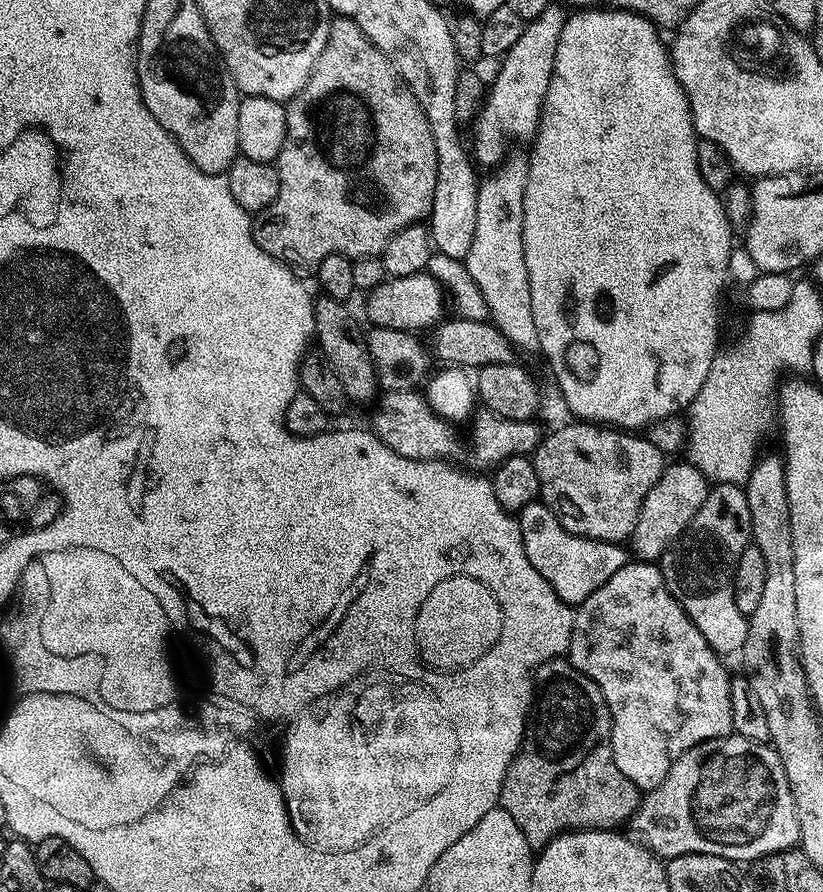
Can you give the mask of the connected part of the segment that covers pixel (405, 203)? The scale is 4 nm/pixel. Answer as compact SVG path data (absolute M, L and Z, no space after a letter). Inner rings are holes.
M336 16L329 23L326 46L322 46L322 54L318 54L318 62L314 62L310 78L302 86L297 96L287 101L286 107L286 138L282 142L282 150L274 161L280 179L278 198L270 202L266 210L255 213L252 220L252 241L266 254L270 254L281 264L288 265L293 270L308 268L315 270L330 254L342 254L349 258L358 256L380 256L384 247L403 228L411 224L421 223L431 213L434 186L436 185L436 171L438 170L438 154L434 150L434 138L430 134L430 122L426 122L426 114L422 106L414 98L407 84L400 79L396 69L364 35L356 23L345 16Z

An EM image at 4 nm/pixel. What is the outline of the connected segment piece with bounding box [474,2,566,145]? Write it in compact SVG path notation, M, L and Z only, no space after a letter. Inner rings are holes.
M549 3L538 18L525 23L522 38L514 42L507 56L499 61L500 73L490 80L484 102L474 121L476 140L480 144L492 144L495 140L513 140L527 145L535 141L540 130L540 114L544 111L544 95L552 81L552 67L556 61L556 47L560 31L566 19L566 12Z

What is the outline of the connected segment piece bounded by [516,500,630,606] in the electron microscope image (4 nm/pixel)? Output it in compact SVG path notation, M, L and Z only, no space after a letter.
M541 501L528 503L520 509L516 517L526 558L570 606L578 606L598 586L604 585L622 566L630 562L629 551L621 543L606 543L570 534Z

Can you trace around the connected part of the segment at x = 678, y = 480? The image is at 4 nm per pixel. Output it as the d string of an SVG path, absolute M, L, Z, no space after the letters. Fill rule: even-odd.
M690 462L684 464L669 463L658 482L646 494L642 502L642 510L638 514L638 522L630 537L630 548L637 552L639 559L644 562L656 562L675 544L676 539L688 529L694 514L709 500L708 489L710 481L703 476ZM632 544L632 546L631 546Z

